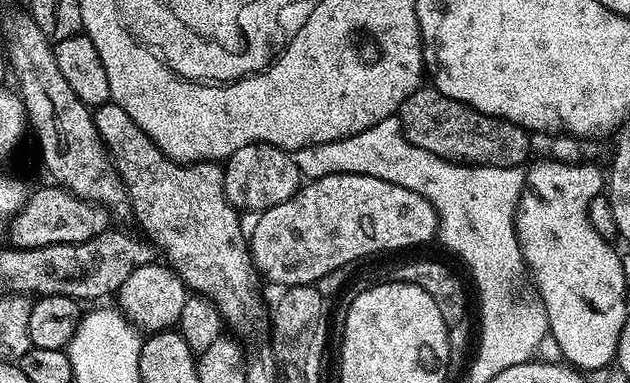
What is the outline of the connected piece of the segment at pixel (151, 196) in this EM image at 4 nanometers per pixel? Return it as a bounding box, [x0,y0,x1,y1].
[94,102,260,333]

